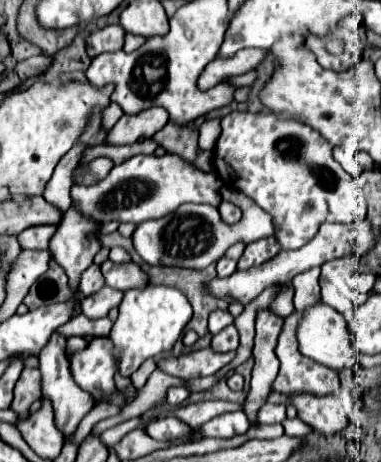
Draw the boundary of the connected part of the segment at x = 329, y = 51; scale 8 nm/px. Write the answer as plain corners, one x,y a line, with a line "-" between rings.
349,17
331,33
331,37
309,37
305,47
317,57
317,63
325,69
347,71
363,57
365,29
359,17

